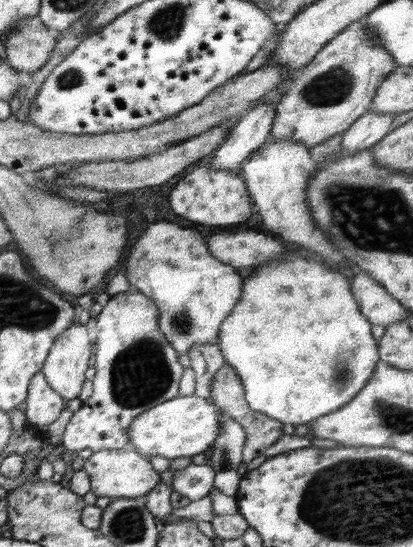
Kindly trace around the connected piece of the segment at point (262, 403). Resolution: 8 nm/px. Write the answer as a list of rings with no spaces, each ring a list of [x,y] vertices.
[[[289,253],[284,258],[271,260],[265,265],[255,268],[256,272],[244,278],[243,295],[236,307],[232,309],[231,315],[220,325],[219,341],[216,343],[221,353],[224,354],[226,363],[240,375],[244,384],[244,392],[247,394],[248,405],[254,410],[264,413],[267,417],[295,426],[306,424],[343,408],[367,385],[373,373],[376,372],[377,363],[381,360],[380,355],[377,355],[377,341],[371,335],[371,322],[363,315],[359,302],[353,299],[354,295],[351,295],[352,289],[349,289],[347,279],[341,273],[333,271],[331,263],[320,261],[317,257],[307,253]]]

